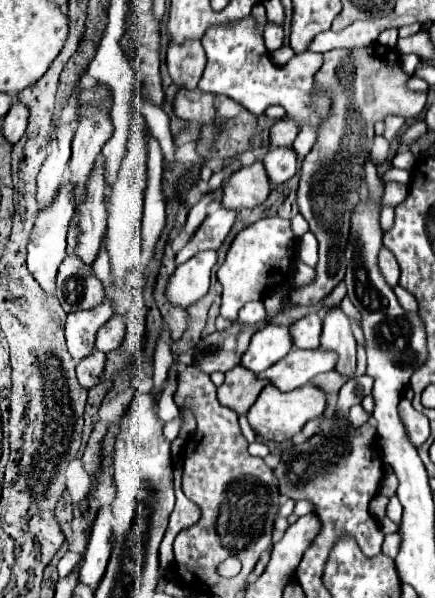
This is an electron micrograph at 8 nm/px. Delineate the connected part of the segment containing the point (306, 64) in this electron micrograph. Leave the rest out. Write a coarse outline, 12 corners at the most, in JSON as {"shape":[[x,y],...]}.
{"shape":[[253,16],[207,28],[197,88],[255,116],[281,104],[303,160],[331,104],[315,98],[323,55],[273,64]]}

